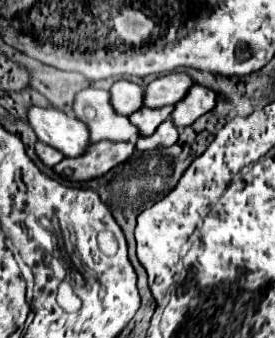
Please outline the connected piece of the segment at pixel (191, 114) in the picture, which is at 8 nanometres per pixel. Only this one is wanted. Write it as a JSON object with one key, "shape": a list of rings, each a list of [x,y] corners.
{"shape":[[[195,84],[187,92],[187,96],[179,104],[175,104],[175,112],[173,112],[175,126],[177,128],[191,126],[199,116],[203,116],[205,112],[211,112],[211,108],[215,108],[215,100],[217,100],[217,94],[211,88]]]}

